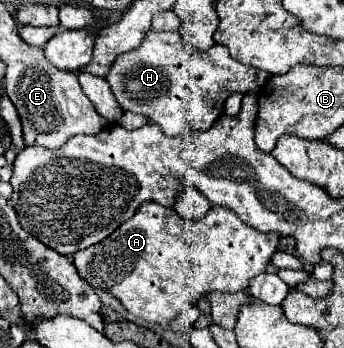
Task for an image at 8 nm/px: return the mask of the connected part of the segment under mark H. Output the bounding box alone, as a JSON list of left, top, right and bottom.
[106,29,256,137]

